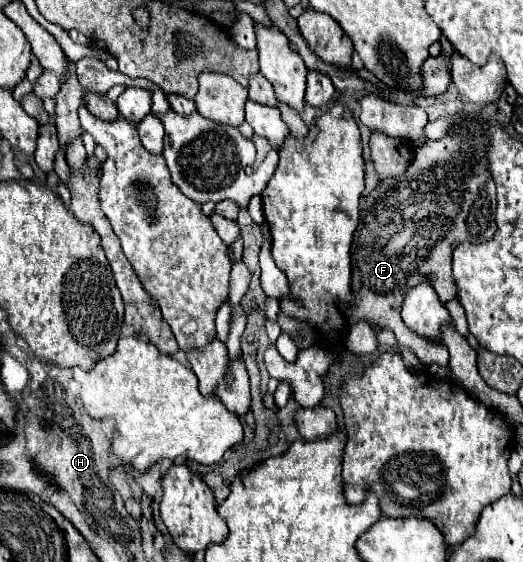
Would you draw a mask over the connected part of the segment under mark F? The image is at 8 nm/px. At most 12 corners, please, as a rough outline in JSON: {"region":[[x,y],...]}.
{"region":[[482,121],[416,149],[368,197],[348,323],[424,364],[444,345],[400,319],[406,291],[456,297],[452,245],[496,233]]}

